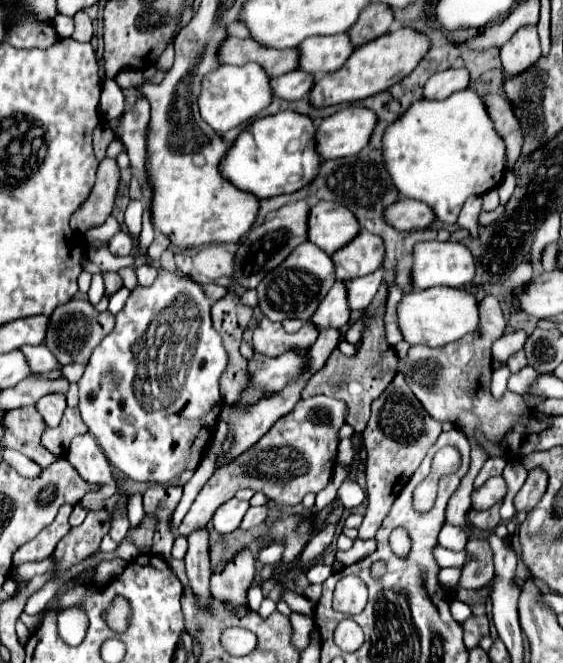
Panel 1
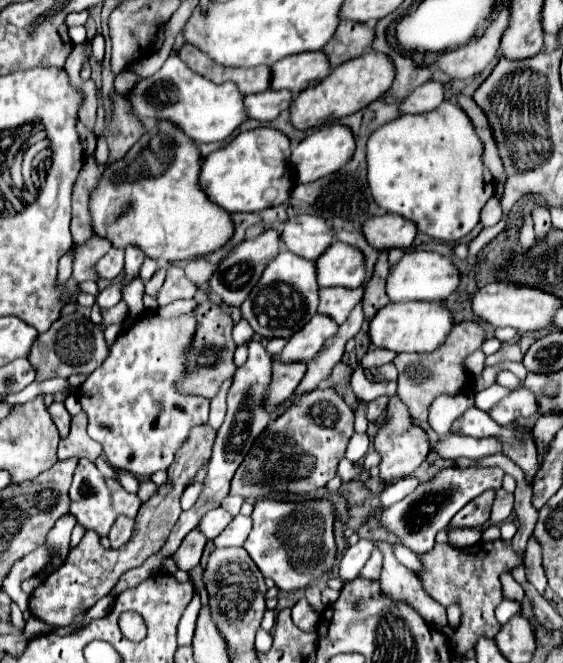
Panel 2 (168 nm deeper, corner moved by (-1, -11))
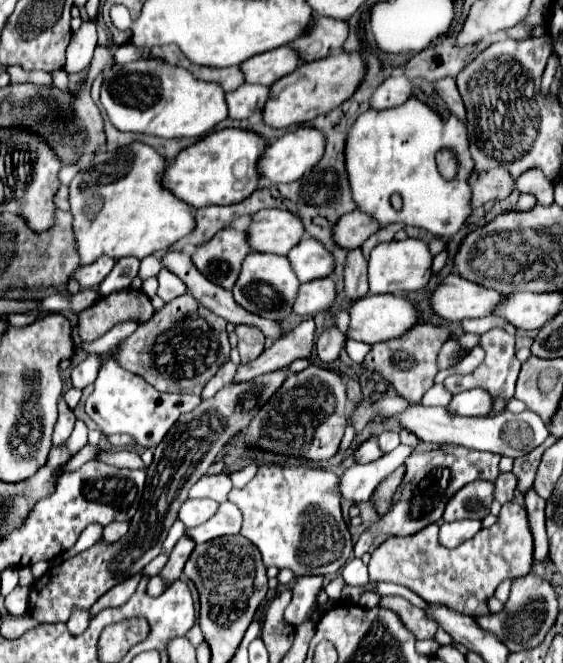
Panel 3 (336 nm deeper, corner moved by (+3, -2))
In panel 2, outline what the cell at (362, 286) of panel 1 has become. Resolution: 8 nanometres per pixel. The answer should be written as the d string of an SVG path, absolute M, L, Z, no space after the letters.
M321 288L317 314L331 316L337 324L343 324L349 312L363 300L363 288Z

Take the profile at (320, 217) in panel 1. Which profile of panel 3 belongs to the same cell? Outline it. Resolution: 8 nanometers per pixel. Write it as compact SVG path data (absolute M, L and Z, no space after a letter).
M265 209L255 213L253 217L253 225L249 227L249 245L253 251L263 251L263 253L279 253L279 255L287 255L305 235L305 227L303 221L299 217L295 217L291 211L285 209Z

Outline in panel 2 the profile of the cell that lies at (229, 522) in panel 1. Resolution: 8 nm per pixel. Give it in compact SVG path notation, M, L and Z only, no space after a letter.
M213 508L213 510L209 510L205 516L203 516L203 520L199 522L199 530L201 530L201 534L207 538L207 540L213 540L213 538L217 538L223 530L225 530L225 526L229 524L233 520L233 516L227 512L227 510L223 510L223 508Z

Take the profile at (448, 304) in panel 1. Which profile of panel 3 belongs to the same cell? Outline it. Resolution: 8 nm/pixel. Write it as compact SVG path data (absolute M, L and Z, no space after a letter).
M365 295L359 301L351 305L351 327L349 337L363 343L381 343L389 339L403 337L407 331L411 331L421 321L421 311L407 299L399 295Z

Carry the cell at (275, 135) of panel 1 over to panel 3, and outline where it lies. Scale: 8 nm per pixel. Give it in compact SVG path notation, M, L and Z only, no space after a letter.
M223 129L223 131L215 131L209 133L207 137L203 137L201 141L197 141L195 145L183 149L177 159L173 163L167 165L165 169L165 187L171 187L171 191L185 203L193 205L195 209L205 207L205 205L233 205L239 203L241 199L247 199L249 195L253 195L257 191L257 185L261 181L261 175L257 171L257 163L261 159L261 155L267 149L267 141L265 137L247 131L247 129Z

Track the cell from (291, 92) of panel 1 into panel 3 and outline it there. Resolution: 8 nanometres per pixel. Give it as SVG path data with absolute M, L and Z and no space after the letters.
M243 83L239 89L225 95L231 119L247 119L253 111L261 111L269 99L269 87Z

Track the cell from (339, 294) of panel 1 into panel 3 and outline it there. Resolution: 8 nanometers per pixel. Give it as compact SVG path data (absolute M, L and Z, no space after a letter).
M303 319L297 327L285 331L285 335L253 359L253 363L239 365L235 381L249 381L257 375L289 367L299 357L311 357L315 349L315 327L313 319Z

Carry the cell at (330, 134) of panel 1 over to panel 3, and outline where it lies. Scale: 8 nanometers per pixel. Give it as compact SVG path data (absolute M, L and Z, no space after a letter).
M299 127L297 131L285 133L281 139L271 143L259 163L261 177L271 183L293 183L303 177L305 171L313 169L325 155L325 133L315 127Z

